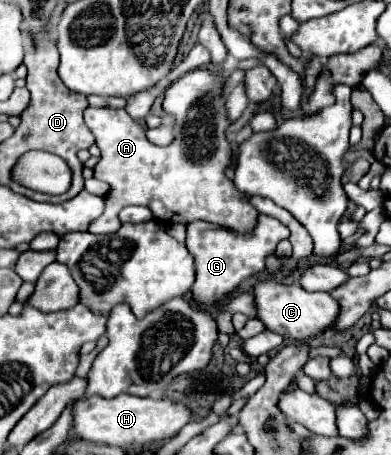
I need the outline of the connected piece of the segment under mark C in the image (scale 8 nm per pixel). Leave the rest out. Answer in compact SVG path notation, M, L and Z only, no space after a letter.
M262 280L254 286L252 294L256 296L258 318L266 324L270 332L276 332L290 340L308 340L330 330L338 318L338 302L332 300L330 292L306 292L302 286L292 284L284 286L278 280Z

